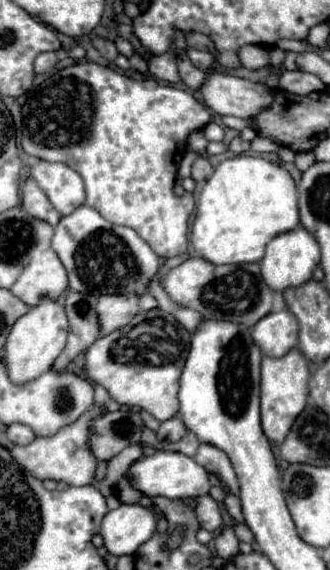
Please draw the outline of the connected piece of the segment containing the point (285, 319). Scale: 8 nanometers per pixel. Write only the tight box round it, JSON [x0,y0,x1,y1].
[253,309,297,357]

